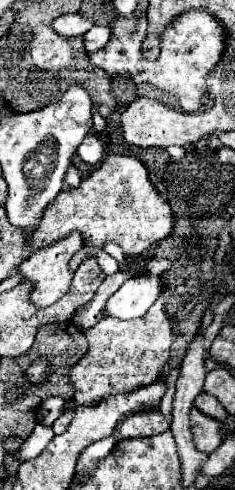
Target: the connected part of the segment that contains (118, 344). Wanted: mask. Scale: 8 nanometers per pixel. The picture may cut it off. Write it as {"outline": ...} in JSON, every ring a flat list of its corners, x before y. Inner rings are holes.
{"outline":[[160,297,140,319,102,319,92,329,84,331,88,339,88,353,70,373,76,389,76,405,98,405,108,393,128,393,140,385,150,385,160,377,166,361,170,359,170,345,174,339,170,321,164,313,164,303,166,297]]}

